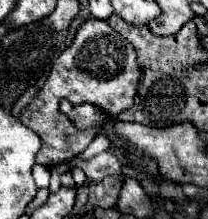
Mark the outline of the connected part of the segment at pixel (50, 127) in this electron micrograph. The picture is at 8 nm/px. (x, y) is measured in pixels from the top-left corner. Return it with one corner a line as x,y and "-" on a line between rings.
96,18
86,20
78,28
72,46
68,46
54,62
46,84
40,88
36,98
22,110
20,116
22,124
34,130
42,140
42,148
36,154
36,164
54,166
72,160
96,136
96,134
76,134
78,130
70,124
70,120
64,120
62,114
56,110
58,100
66,98
72,104
90,102
104,108
110,116
118,116
120,112
128,110
134,104
140,76
142,70
138,66
138,54
134,46
126,38
122,38
114,28
110,28
106,20

